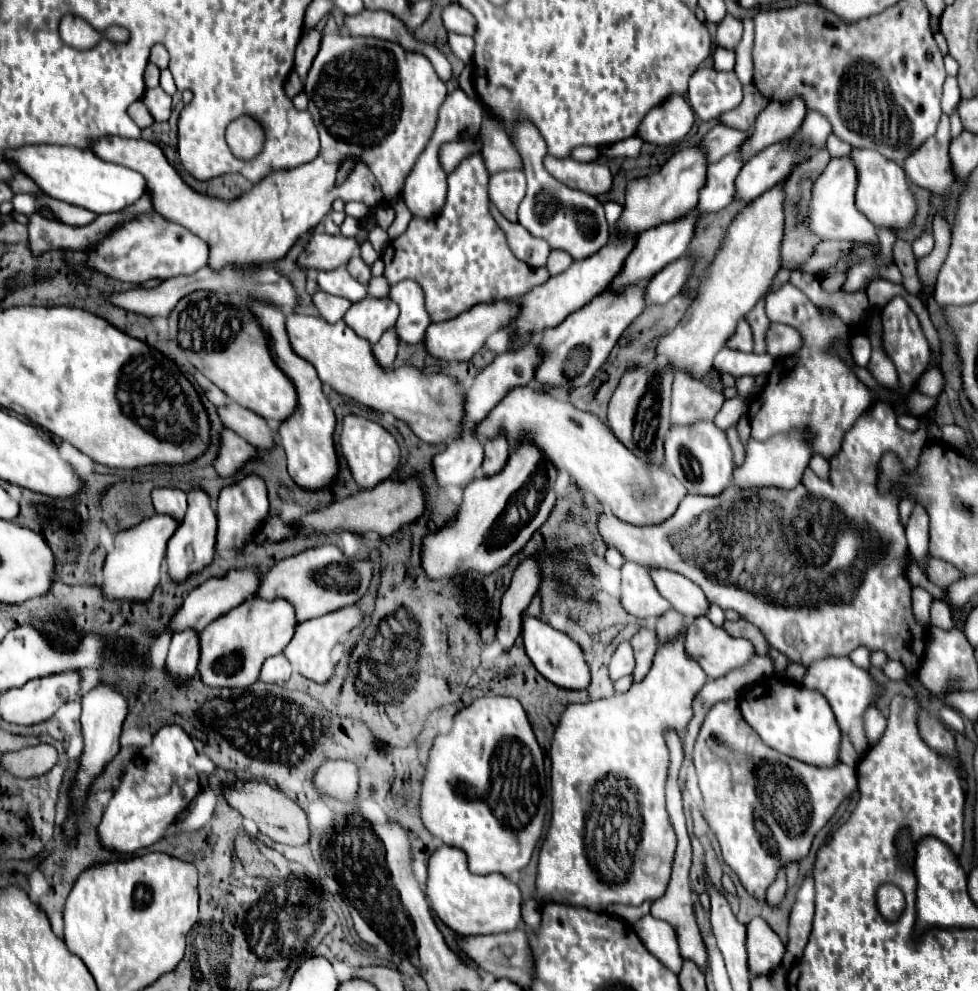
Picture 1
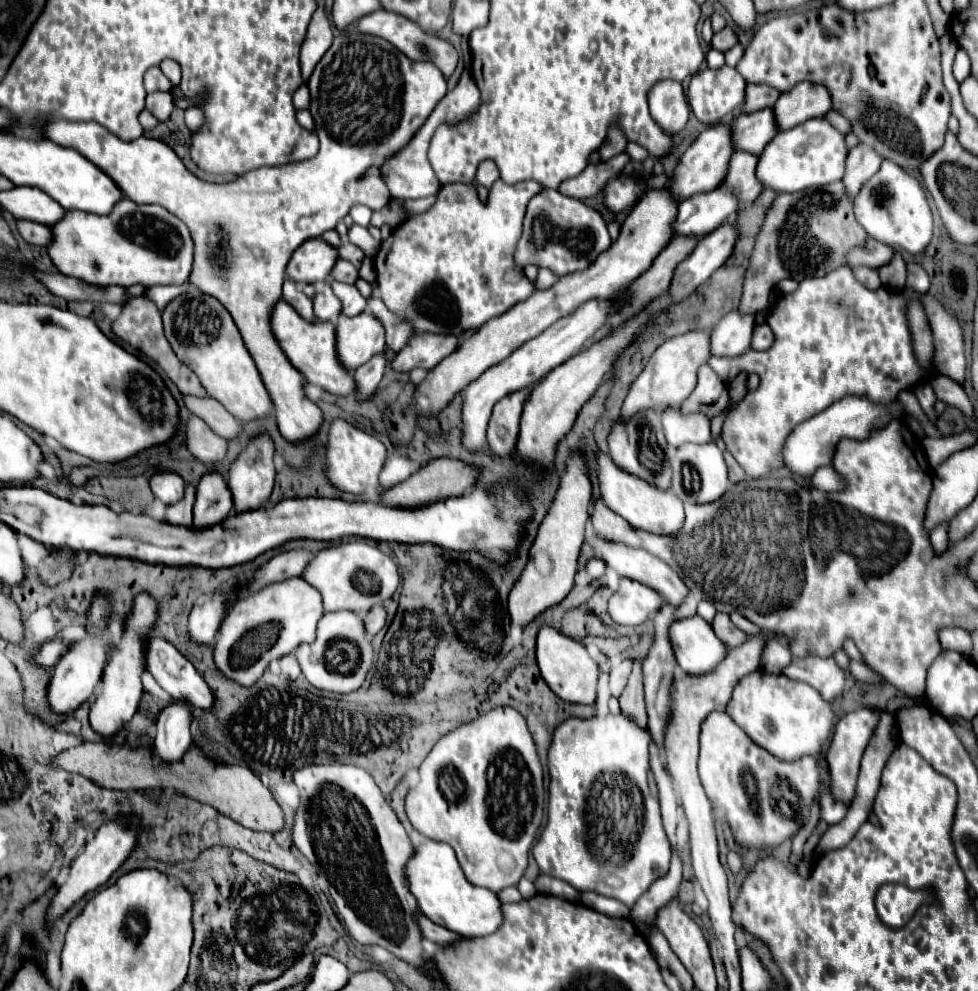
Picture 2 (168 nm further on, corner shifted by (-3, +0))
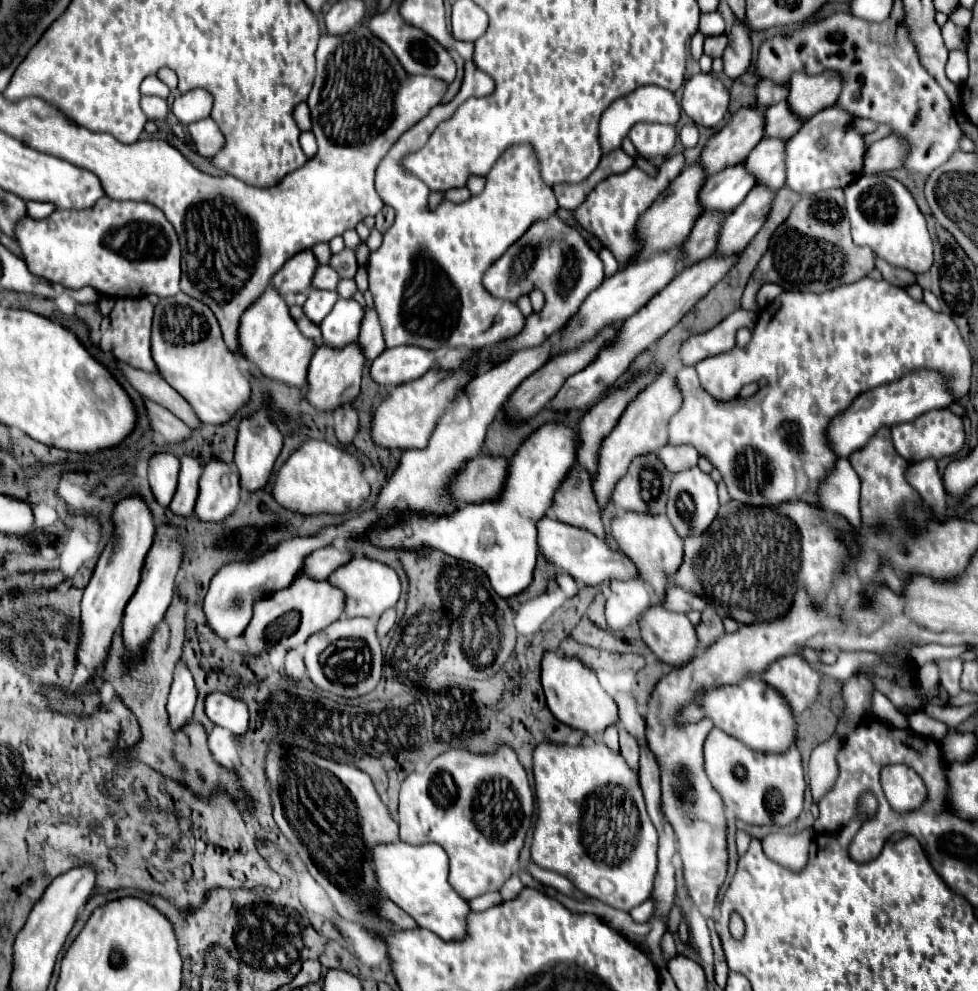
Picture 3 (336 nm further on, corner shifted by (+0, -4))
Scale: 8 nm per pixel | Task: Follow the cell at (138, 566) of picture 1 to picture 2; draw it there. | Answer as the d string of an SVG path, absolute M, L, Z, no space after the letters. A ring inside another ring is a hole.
M189 485L185 489L185 497L179 503L167 505L165 509L165 521L169 525L181 525L181 527L191 527L191 509L193 509L193 501L195 501L195 489Z

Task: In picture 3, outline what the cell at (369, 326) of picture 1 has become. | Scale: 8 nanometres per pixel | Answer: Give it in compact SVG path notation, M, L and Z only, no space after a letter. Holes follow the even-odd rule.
M350 343L344 349L332 349L328 345L320 345L314 351L314 357L310 359L308 369L308 391L304 399L316 409L316 411L334 411L346 403L354 403L360 395L360 377L364 367L364 355L358 349L358 343Z

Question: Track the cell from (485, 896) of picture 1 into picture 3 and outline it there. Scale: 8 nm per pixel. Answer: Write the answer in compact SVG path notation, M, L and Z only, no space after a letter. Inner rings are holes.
M402 841L376 845L370 861L374 861L380 893L400 905L418 927L430 929L444 941L462 939L466 935L466 915L470 913L470 907L448 883L448 857L440 845L426 843L416 847Z

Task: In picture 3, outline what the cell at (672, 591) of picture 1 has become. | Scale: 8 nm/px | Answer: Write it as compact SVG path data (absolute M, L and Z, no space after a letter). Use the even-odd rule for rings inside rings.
M542 517L536 529L538 529L538 551L542 551L542 557L545 557L548 563L556 565L558 569L566 571L568 575L572 575L579 589L580 585L598 585L610 579L626 581L630 577L638 577L634 567L632 567L632 573L626 569L626 563L630 561L620 551L610 549L606 543L602 543L596 535L592 535L586 529L560 523L558 519L552 519L552 517Z

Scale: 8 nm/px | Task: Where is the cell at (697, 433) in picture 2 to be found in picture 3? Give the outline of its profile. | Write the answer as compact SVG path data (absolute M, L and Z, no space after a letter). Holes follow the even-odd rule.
M666 445L660 449L658 457L670 473L680 473L682 469L696 467L696 463L698 463L698 451L690 445L682 445L682 447Z

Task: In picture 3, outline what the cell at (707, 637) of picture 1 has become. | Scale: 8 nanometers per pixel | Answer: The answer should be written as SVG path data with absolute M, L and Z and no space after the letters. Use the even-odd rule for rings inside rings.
M656 603L640 617L640 635L650 651L664 663L680 667L696 655L696 629L682 613L670 613Z

